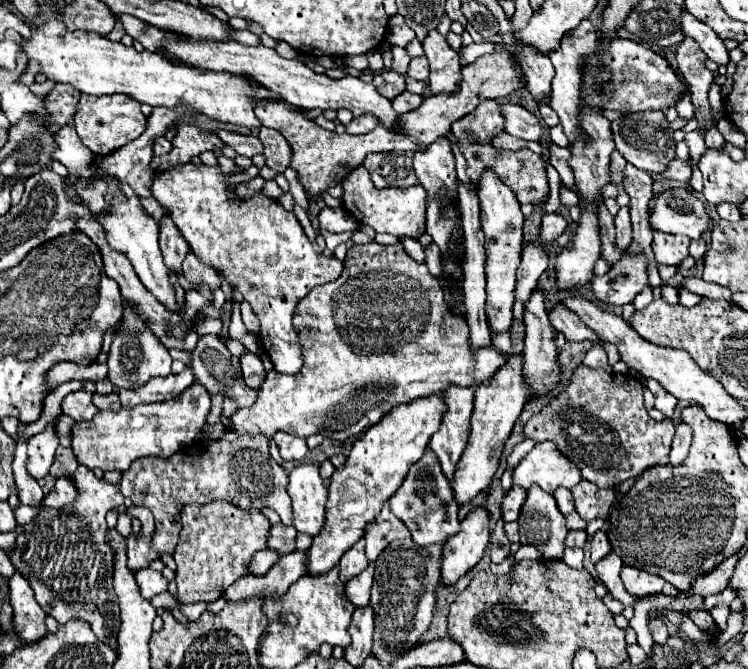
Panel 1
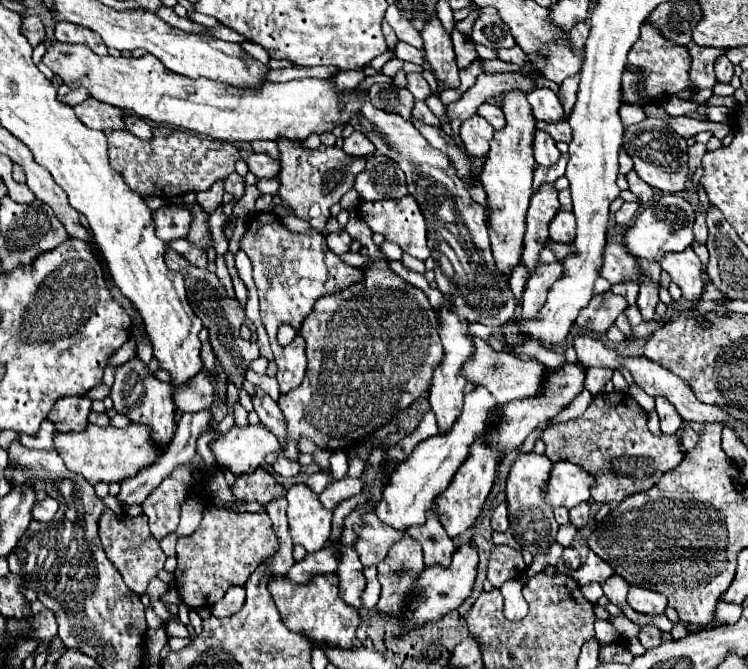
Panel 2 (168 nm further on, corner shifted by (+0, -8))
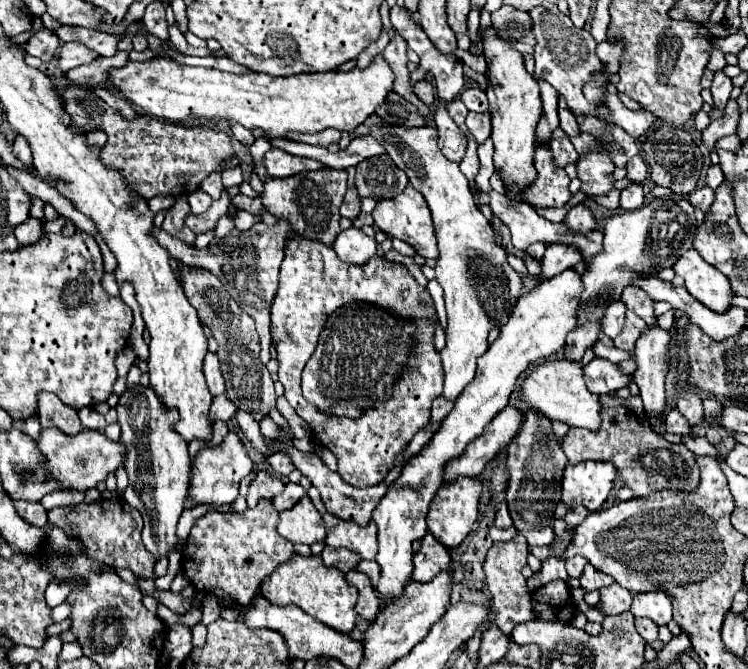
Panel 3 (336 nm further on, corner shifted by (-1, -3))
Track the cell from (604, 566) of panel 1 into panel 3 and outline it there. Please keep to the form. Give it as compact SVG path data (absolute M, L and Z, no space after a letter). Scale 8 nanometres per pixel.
M612 583L612 585L600 589L598 611L602 611L604 615L618 615L618 613L624 613L630 609L630 601L632 601L630 591L626 591L618 583Z

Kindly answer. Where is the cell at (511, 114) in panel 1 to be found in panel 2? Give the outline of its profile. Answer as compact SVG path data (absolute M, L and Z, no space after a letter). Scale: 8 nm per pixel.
M481 104L479 106L479 116L483 116L495 130L505 128L505 116L497 104Z

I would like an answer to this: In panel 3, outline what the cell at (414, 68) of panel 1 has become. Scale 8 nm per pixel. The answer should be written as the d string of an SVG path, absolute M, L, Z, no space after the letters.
M418 81L418 83L414 85L414 93L418 95L418 99L420 99L426 107L430 107L430 105L434 103L434 87L432 87L428 81Z

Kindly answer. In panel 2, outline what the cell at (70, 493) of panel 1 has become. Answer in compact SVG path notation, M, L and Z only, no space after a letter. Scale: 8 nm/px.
M47 496L45 500L39 500L39 502L35 504L35 508L33 508L33 512L31 512L31 514L33 514L33 518L35 518L35 520L49 522L49 520L55 516L57 508L59 508L59 502L57 502L55 498Z

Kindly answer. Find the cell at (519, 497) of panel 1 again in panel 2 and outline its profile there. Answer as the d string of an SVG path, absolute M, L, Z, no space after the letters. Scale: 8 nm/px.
M501 502L491 518L491 526L497 532L505 532L509 528L509 512L507 512L507 502Z

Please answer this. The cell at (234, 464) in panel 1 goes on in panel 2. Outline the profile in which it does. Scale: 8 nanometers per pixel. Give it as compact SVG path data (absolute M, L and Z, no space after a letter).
M259 466L253 474L239 474L235 478L235 484L231 486L231 492L237 502L247 504L257 500L263 506L267 506L269 502L281 498L285 488L277 484L275 478L263 466Z

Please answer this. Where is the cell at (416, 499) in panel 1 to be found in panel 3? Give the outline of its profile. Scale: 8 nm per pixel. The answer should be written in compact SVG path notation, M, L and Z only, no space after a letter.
M426 533L422 539L420 549L414 553L414 573L412 579L416 583L428 583L438 573L448 571L450 567L450 553L448 549L436 541L434 535Z

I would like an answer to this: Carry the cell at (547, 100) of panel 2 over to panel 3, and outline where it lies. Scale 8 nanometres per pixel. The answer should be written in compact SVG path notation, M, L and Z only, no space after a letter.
M560 97L560 109L558 109L558 113L560 113L560 127L568 133L568 137L576 137L576 135L580 135L578 121L576 121L576 117L568 111L568 107L566 107L566 103L564 103L562 97Z

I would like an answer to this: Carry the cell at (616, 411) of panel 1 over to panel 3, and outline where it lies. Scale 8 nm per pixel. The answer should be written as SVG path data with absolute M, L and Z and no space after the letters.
M622 405L612 407L612 409L604 409L602 419L604 419L604 423L602 423L598 433L584 431L584 429L570 429L568 435L562 439L564 441L564 453L572 465L582 463L582 461L612 461L616 465L618 473L622 475L626 487L630 487L636 497L648 497L648 495L664 491L664 489L678 493L678 491L694 491L698 487L700 469L696 465L694 453L688 451L684 445L672 445L664 437L652 433L648 427L644 427L638 421L638 417L634 417L634 413L628 413L628 409Z

